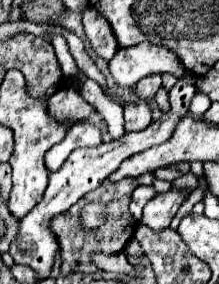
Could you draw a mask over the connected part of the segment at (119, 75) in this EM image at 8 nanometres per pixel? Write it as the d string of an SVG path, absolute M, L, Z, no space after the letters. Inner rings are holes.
M140 43L134 47L120 49L110 59L108 69L118 87L130 89L140 79L152 73L172 73L174 77L182 77L186 69L178 63L180 61L176 59L176 55L168 51L164 45Z

